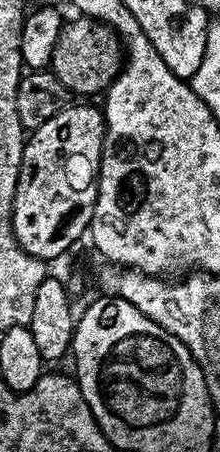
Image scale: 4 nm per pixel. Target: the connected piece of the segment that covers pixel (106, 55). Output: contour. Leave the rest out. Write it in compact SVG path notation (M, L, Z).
M73 17L64 24L59 33L59 41L55 41L53 61L51 69L59 81L74 96L89 97L85 95L97 95L109 90L109 86L115 81L117 72L123 66L123 51L119 46L119 40L104 23L98 19Z

